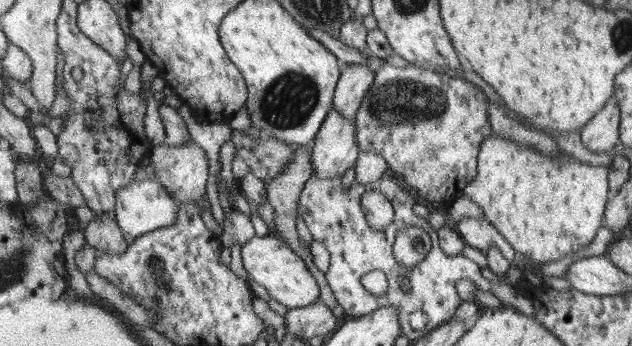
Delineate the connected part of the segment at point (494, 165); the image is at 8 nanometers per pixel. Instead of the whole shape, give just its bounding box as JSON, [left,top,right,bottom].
[464,131,606,270]

